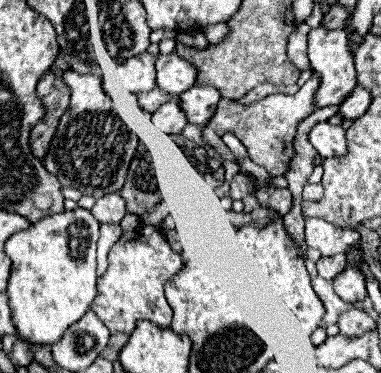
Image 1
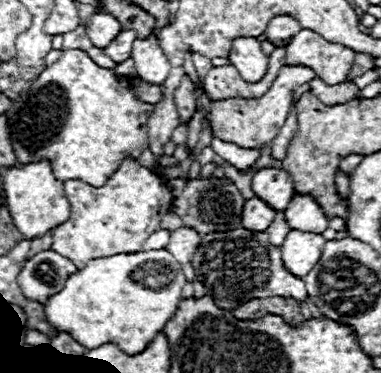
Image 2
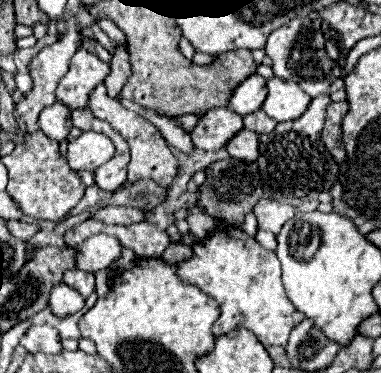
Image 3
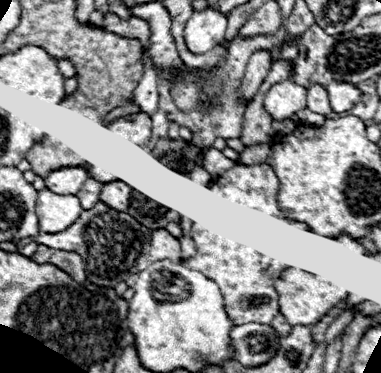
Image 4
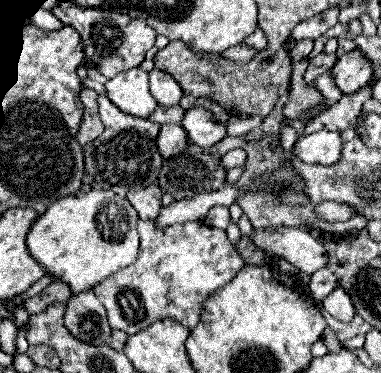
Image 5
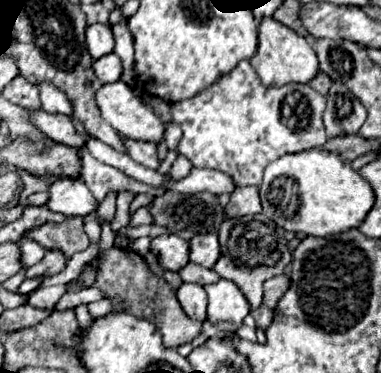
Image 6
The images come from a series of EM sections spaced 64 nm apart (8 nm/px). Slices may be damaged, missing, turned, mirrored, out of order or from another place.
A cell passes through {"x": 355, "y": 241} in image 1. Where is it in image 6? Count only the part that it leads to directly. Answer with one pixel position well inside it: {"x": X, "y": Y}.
{"x": 118, "y": 105}

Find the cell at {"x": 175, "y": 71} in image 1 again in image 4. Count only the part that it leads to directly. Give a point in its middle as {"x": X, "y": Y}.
{"x": 66, "y": 180}

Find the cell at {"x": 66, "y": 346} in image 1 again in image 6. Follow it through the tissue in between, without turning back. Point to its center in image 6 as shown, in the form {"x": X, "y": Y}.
{"x": 343, "y": 114}

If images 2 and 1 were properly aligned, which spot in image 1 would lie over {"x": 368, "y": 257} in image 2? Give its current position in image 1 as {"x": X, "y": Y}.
{"x": 129, "y": 10}

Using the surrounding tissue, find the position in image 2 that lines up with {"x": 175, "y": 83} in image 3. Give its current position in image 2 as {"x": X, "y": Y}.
{"x": 317, "y": 146}

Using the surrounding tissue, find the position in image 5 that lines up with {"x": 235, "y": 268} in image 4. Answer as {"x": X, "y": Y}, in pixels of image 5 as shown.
{"x": 158, "y": 277}

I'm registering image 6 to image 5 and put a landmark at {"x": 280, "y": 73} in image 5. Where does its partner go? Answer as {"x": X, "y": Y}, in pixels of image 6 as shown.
{"x": 77, "y": 278}

